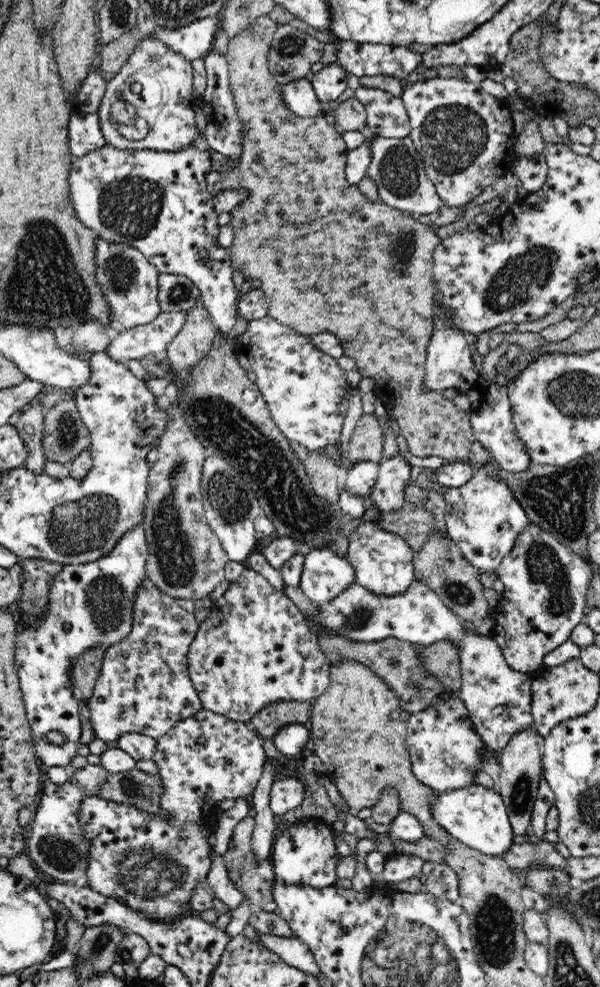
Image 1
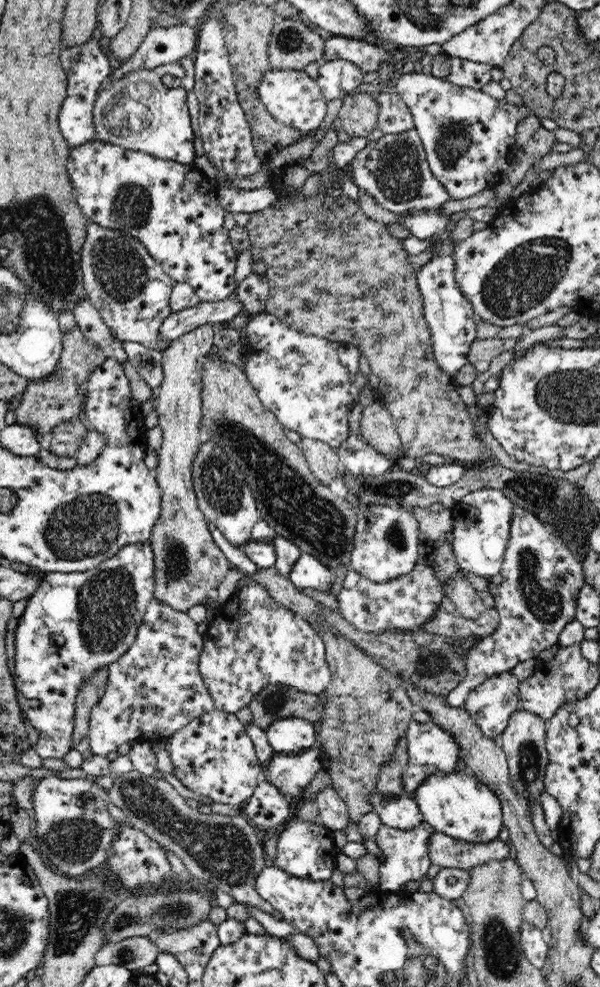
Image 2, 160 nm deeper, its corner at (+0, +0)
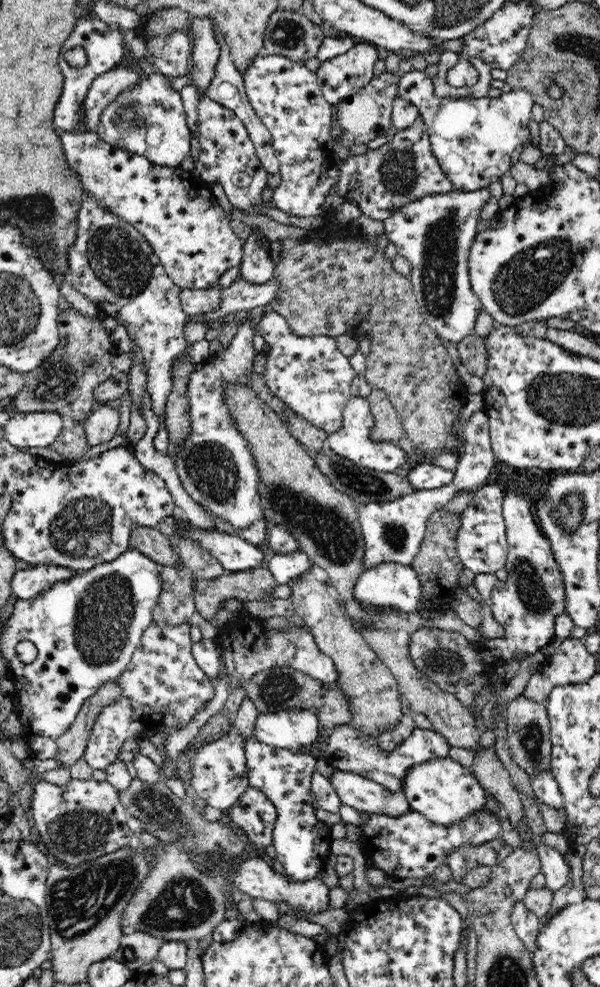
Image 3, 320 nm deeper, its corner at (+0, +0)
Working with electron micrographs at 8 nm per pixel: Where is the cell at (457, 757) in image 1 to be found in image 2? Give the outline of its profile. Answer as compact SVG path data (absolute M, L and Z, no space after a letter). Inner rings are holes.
M413 720L408 725L406 737L408 762L402 776L402 787L404 787L403 794L411 796L430 775L438 772L452 772L460 757L460 749L454 737L432 720L424 724Z

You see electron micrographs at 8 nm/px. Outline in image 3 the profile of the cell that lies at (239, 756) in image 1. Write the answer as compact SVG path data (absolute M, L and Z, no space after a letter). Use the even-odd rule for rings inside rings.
M232 729L226 737L220 737L211 743L206 743L197 753L193 754L191 766L192 788L198 793L206 805L218 808L225 812L248 789L246 777L246 757L244 756L243 735L238 730Z

